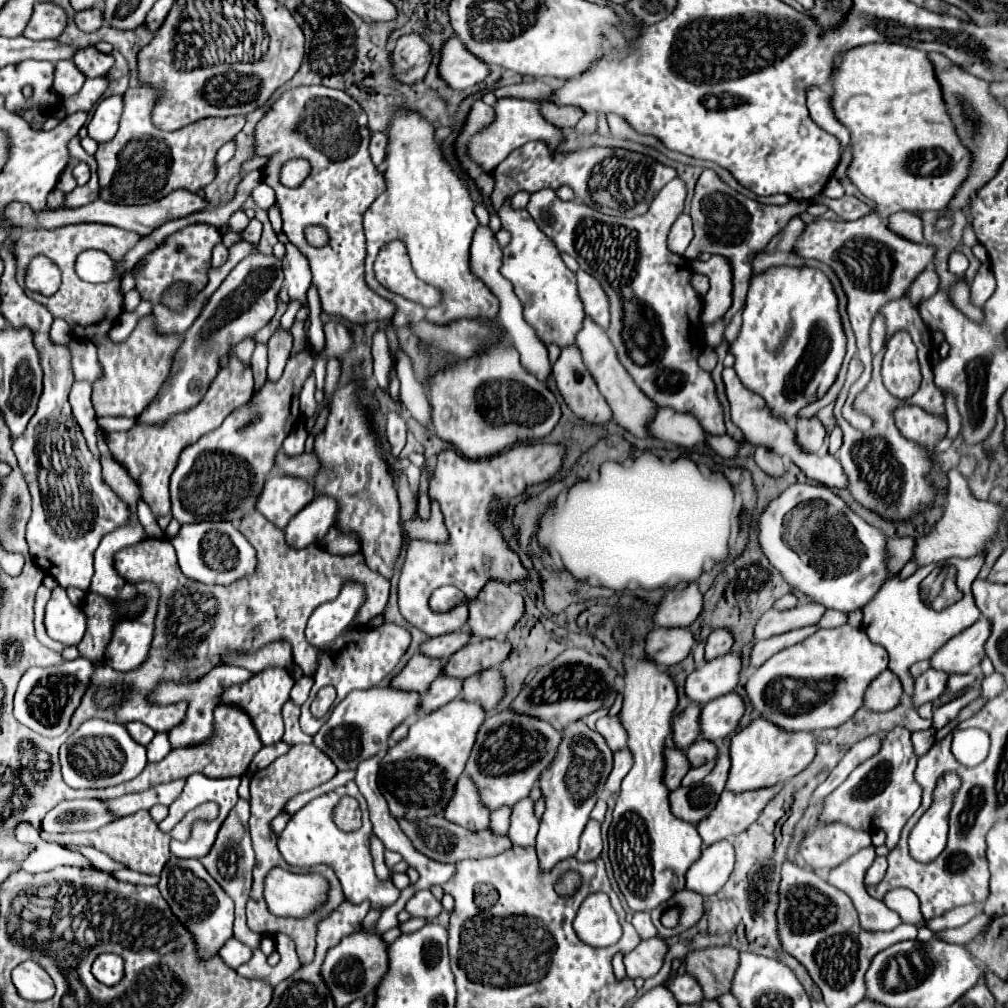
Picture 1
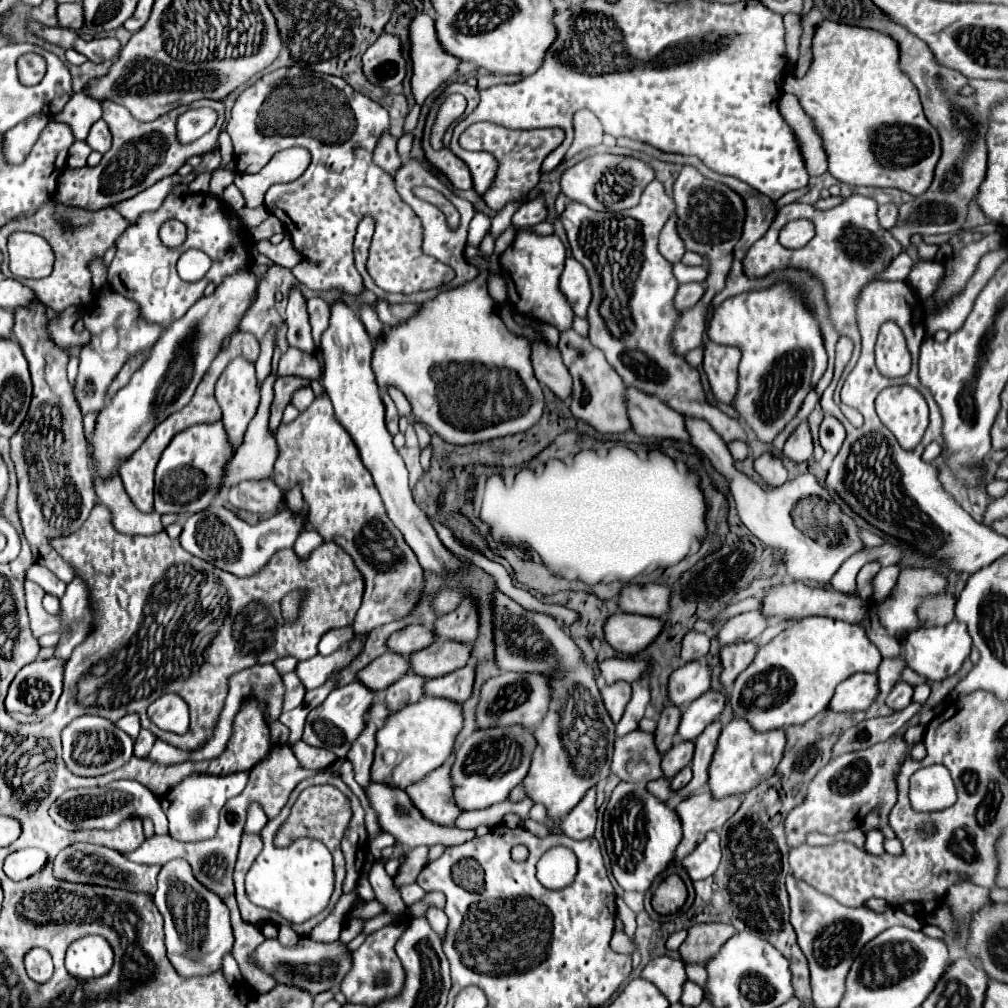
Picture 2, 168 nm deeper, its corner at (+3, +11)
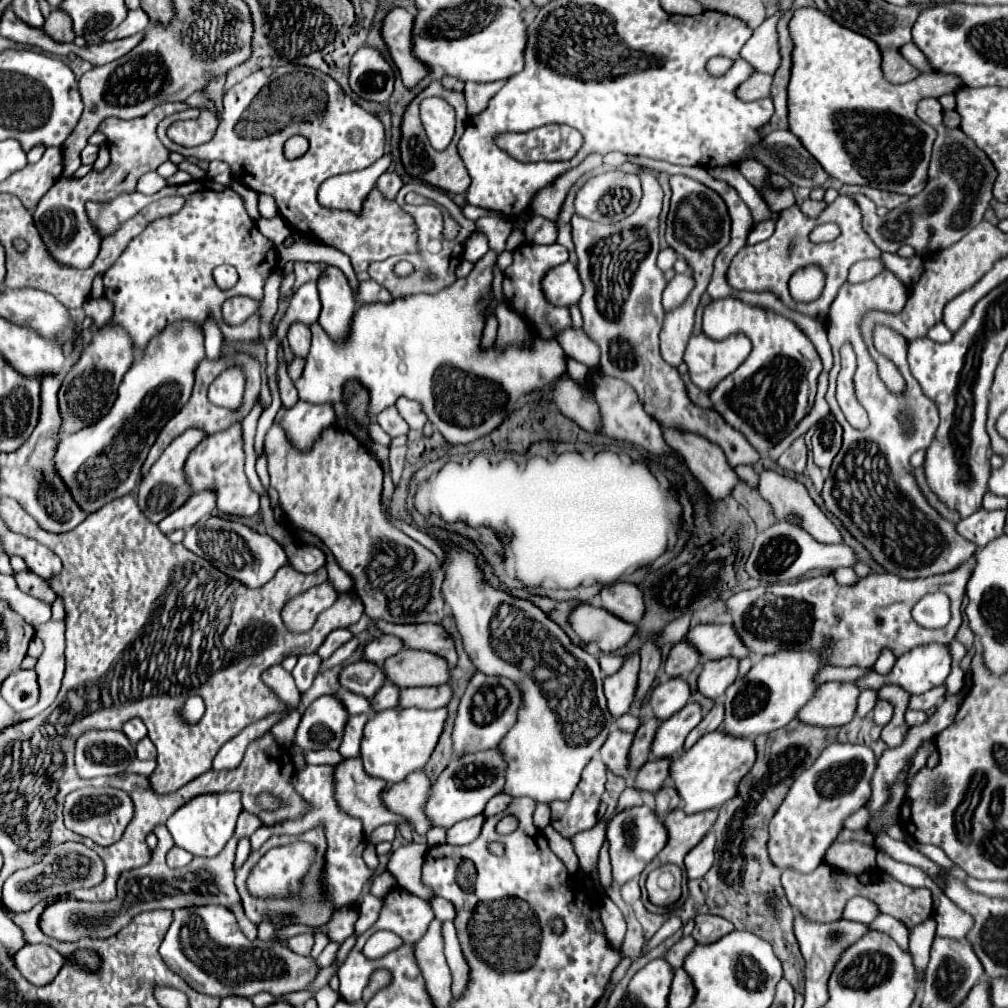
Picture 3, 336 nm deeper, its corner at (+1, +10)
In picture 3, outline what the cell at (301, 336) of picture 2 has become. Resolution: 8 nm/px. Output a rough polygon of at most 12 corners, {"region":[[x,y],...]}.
{"region":[[294,323],[288,331],[288,345],[294,357],[306,359],[310,329]]}

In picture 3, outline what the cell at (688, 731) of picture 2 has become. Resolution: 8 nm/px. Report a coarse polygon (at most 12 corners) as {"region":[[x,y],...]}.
{"region":[[688,701],[660,723],[650,755],[666,759],[680,753],[686,735],[702,719],[700,705]]}

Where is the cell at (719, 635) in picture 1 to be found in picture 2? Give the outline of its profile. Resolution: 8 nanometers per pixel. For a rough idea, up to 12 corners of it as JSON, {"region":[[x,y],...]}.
{"region":[[688,632],[682,640],[682,660],[702,660],[710,638]]}

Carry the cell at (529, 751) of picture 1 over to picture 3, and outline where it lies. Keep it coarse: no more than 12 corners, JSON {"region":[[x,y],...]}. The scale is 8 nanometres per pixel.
{"region":[[498,749],[452,759],[424,813],[450,829],[504,785]]}

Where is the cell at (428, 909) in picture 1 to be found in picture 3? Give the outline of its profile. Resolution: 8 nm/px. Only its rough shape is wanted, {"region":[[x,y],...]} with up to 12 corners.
{"region":[[444,921],[446,959],[452,971],[452,1001],[470,979],[452,921]]}

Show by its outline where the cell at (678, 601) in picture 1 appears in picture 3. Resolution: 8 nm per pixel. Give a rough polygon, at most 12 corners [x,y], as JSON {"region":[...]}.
{"region":[[612,583],[600,591],[602,609],[636,625],[644,615],[640,589]]}

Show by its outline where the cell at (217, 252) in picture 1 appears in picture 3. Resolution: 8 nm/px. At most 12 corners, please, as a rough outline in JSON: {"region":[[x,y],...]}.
{"region":[[209,317],[203,325],[206,358],[221,355],[223,337],[216,321]]}

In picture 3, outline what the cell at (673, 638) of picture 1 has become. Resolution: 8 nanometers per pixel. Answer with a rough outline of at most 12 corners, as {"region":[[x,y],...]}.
{"region":[[576,605],[568,621],[584,643],[604,653],[634,635],[634,625],[602,607]]}

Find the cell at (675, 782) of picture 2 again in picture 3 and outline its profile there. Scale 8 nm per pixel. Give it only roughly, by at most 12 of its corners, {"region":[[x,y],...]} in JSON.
{"region":[[672,783],[656,793],[654,813],[664,819],[680,805]]}

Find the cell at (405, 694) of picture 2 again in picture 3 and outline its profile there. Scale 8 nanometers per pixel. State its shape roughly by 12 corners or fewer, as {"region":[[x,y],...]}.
{"region":[[384,683],[370,699],[374,711],[398,707],[400,689]]}

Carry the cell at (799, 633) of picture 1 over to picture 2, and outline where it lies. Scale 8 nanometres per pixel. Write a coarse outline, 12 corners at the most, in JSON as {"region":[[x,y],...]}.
{"region":[[728,644],[720,650],[720,680],[726,688],[750,666],[758,644]]}

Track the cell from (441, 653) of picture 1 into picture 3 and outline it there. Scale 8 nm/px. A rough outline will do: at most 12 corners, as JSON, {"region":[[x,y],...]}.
{"region":[[392,635],[364,645],[362,659],[384,663],[404,645]]}

